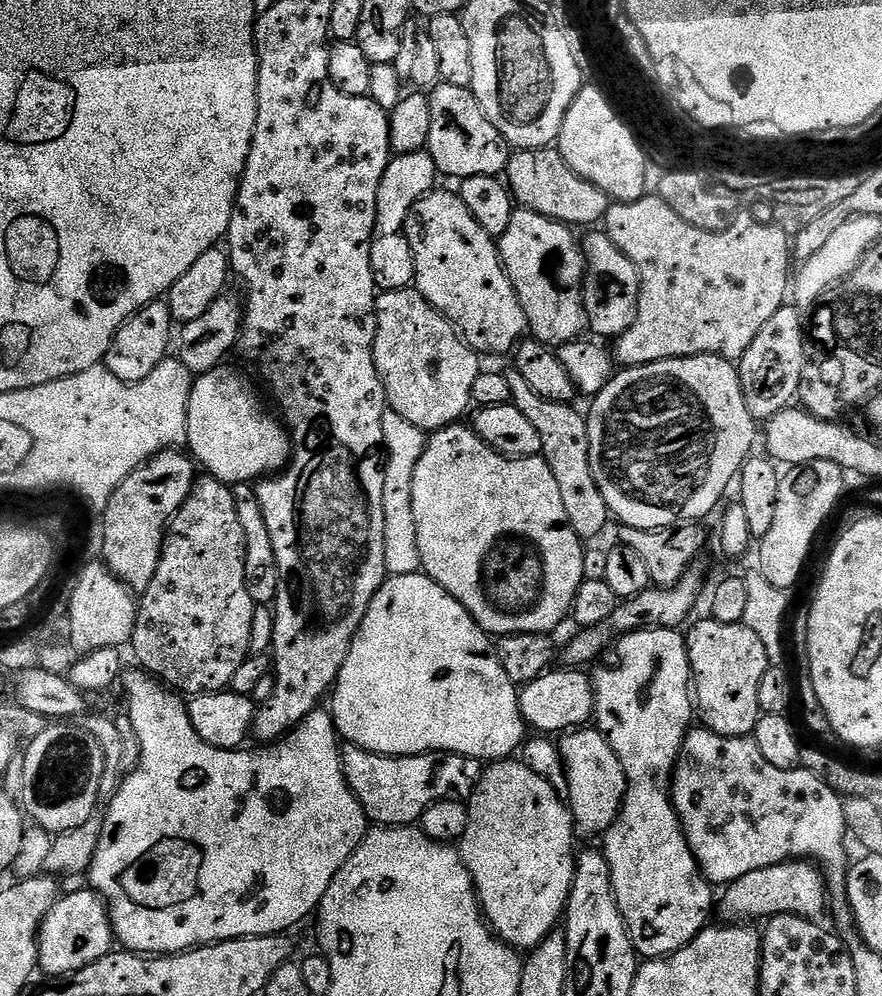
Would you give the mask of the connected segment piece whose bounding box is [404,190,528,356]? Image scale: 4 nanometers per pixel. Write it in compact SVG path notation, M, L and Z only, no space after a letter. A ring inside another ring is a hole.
M455 191L427 192L410 210L404 223L404 237L410 242L410 250L414 254L416 291L426 298L431 308L437 308L451 322L460 337L474 349L477 354L489 352L492 356L500 356L503 352L511 353L528 332L528 319L522 310L522 302L518 302L518 294L510 282L500 260L500 249L497 241L478 222L474 222L474 214L466 210L466 202Z

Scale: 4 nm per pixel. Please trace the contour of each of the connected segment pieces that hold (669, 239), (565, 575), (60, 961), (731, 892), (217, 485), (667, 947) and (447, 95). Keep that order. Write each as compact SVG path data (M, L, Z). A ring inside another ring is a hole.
M646 194L640 200L629 204L609 203L608 212L602 221L603 231L607 232L609 238L614 242L614 246L618 246L618 250L622 250L622 254L626 254L626 258L630 258L630 262L634 262L640 275L638 314L634 318L630 330L626 330L626 334L617 336L614 340L614 344L616 344L614 360L617 365L624 368L637 368L643 364L673 360L679 356L721 356L724 360L739 362L746 354L746 350L750 350L750 342L754 342L754 338L758 338L762 326L766 326L766 322L770 322L770 318L774 318L774 314L778 314L778 310L785 307L786 301L789 299L790 269L793 267L794 257L790 247L789 233L777 228L771 222L765 222L763 219L761 219L762 221L755 220L752 216L744 215L737 215L732 224L726 226L726 230L711 232L710 230L698 230L698 226L690 226L690 222L678 218L678 214L674 214L674 210L670 210L670 206L666 206L666 202L662 202L662 198L658 194Z
M463 423L451 424L448 428L441 428L439 432L433 432L427 437L422 458L418 458L418 467L414 470L414 526L418 530L418 554L420 555L420 567L424 575L429 576L442 590L449 592L478 622L482 631L493 638L501 636L513 636L514 634L549 634L555 633L555 628L563 620L569 619L574 598L578 594L580 584L584 581L582 570L582 558L585 545L578 534L570 526L566 518L566 506L562 503L562 494L558 491L558 482L554 482L554 474L550 466L544 461L543 455L510 460L507 456L500 456L488 448L486 442L476 435L471 427L463 428Z
M91 890L85 892L72 892L69 896L61 895L50 911L44 916L40 924L38 937L38 968L48 978L68 976L71 972L82 970L98 958L108 955L114 948L114 933L112 930L112 917L108 915L108 905L103 903L99 896Z
M789 862L766 866L762 870L754 870L734 884L723 889L724 897L719 897L718 912L728 922L756 922L774 916L803 916L820 918L825 915L830 904L830 894L826 889L825 879L821 871L810 862Z
M201 475L190 490L186 502L182 502L182 506L168 523L168 530L164 533L164 545L160 551L158 570L150 581L150 586L146 586L146 590L139 597L136 625L130 645L130 651L136 655L135 663L149 676L155 676L167 687L188 698L205 696L208 692L223 692L231 685L238 666L242 666L242 662L250 655L250 626L254 626L254 614L257 607L250 598L249 592L246 591L246 534L242 534L242 526L238 522L238 506L234 502L232 488L212 476Z
M640 628L636 632L623 633L609 647L608 651L600 657L598 663L591 669L590 679L594 698L596 699L596 711L594 713L595 727L610 742L614 754L618 754L618 762L622 762L622 770L628 779L628 789L624 795L624 803L620 805L618 818L608 827L608 831L602 837L602 851L606 862L610 866L612 885L616 895L616 905L622 914L625 926L628 927L628 936L632 940L632 947L644 958L659 958L674 954L679 948L685 948L699 932L709 923L708 911L713 911L714 896L712 900L713 885L709 884L703 872L696 864L694 854L688 845L688 839L680 829L680 819L676 813L676 807L672 805L672 773L676 770L676 762L680 759L680 747L688 737L694 724L694 685L692 682L692 663L688 657L688 645L685 637L675 628Z
M439 83L431 89L430 138L426 151L434 158L441 177L456 176L457 181L475 176L500 176L507 173L510 145L476 101L471 88Z

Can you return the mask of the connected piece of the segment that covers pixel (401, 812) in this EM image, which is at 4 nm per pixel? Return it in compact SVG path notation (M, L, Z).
M345 743L340 749L344 777L350 790L358 798L369 821L376 826L412 826L426 814L435 800L467 801L478 786L482 771L481 761L469 756L456 756L453 752L421 752L418 756L379 756L356 744Z

